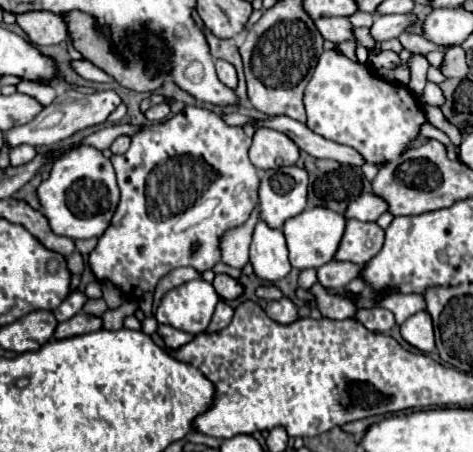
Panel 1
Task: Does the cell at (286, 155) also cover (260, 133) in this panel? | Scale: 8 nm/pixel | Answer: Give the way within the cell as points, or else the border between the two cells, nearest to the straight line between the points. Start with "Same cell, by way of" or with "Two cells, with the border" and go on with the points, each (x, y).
Same cell, by way of (272, 146)

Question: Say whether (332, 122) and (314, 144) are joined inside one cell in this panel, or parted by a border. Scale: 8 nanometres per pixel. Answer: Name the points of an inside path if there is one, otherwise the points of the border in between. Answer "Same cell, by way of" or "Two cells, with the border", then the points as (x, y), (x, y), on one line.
Two cells, with the border (305, 123), (313, 132), (320, 134), (323, 138), (354, 148), (366, 162)

